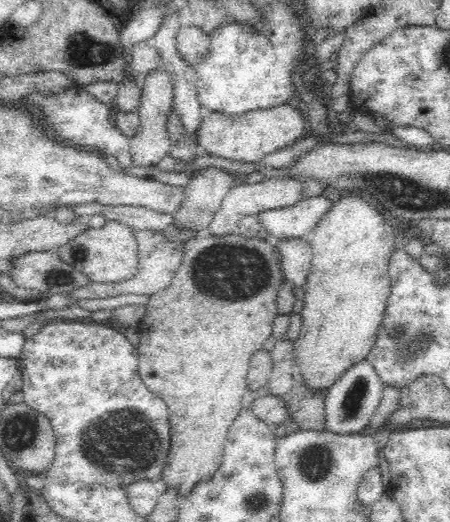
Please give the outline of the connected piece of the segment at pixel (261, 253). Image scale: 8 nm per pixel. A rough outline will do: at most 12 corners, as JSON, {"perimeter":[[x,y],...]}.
{"perimeter":[[271,240],[184,245],[138,372],[167,401],[164,488],[221,466],[285,281]]}

